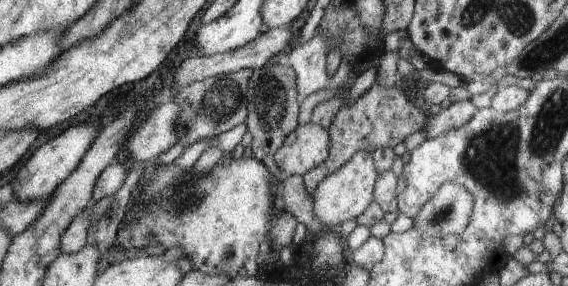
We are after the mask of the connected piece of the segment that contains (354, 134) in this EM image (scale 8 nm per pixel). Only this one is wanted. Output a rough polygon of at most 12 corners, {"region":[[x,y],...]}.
{"region":[[376,82],[327,128],[327,159],[302,175],[319,182],[358,151],[394,148],[426,126],[397,87]]}

